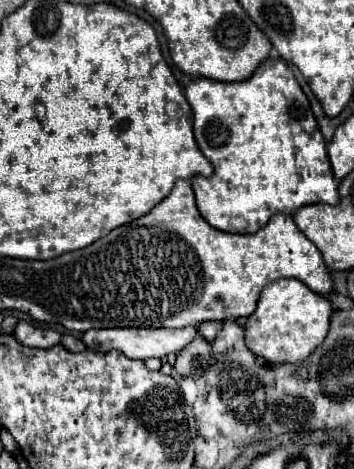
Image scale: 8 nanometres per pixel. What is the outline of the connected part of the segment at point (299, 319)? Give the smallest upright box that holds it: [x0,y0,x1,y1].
[244,278,332,364]

